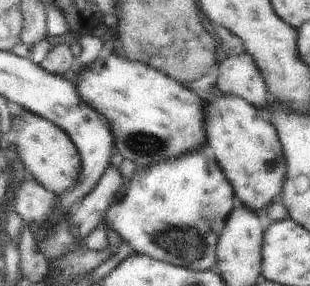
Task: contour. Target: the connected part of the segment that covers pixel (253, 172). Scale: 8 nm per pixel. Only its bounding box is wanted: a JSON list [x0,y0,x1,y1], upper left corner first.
[208,93,288,214]

